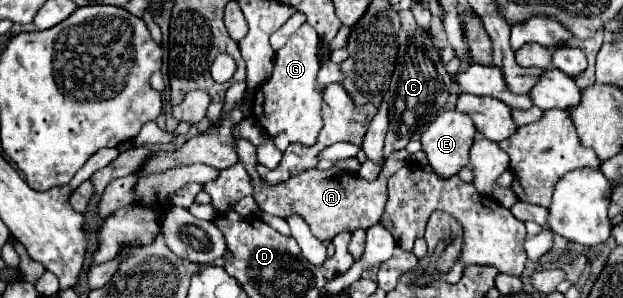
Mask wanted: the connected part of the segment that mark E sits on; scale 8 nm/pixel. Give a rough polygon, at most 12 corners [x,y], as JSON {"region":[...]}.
{"region":[[442,110],[420,136],[434,174],[468,168],[476,128]]}

